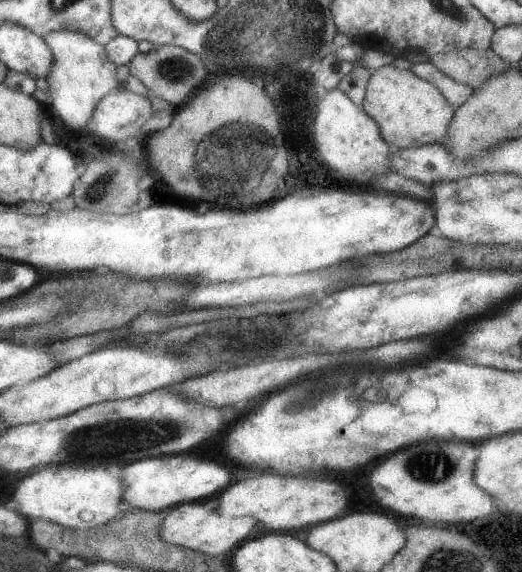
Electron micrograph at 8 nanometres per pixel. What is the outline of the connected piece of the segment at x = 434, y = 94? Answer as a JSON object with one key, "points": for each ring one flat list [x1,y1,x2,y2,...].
{"points":[[391,64,372,71,361,108,377,123,381,137,392,149,407,149,441,141,456,110,437,87,433,87,433,83,419,79,413,71,400,70]]}

